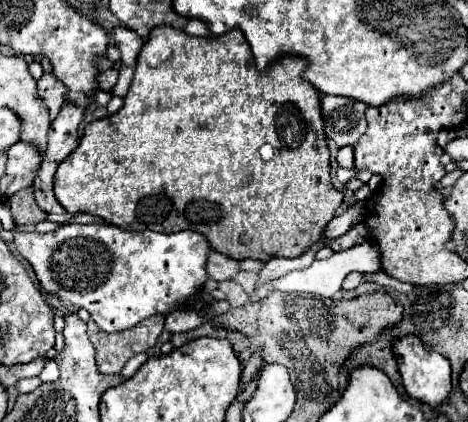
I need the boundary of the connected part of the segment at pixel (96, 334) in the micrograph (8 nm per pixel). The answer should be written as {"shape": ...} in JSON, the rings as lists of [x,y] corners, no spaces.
{"shape":[[[154,315],[142,323],[122,331],[106,333],[92,319],[88,321],[88,335],[96,349],[96,363],[100,373],[120,373],[128,359],[154,347],[164,329],[164,315]]]}

